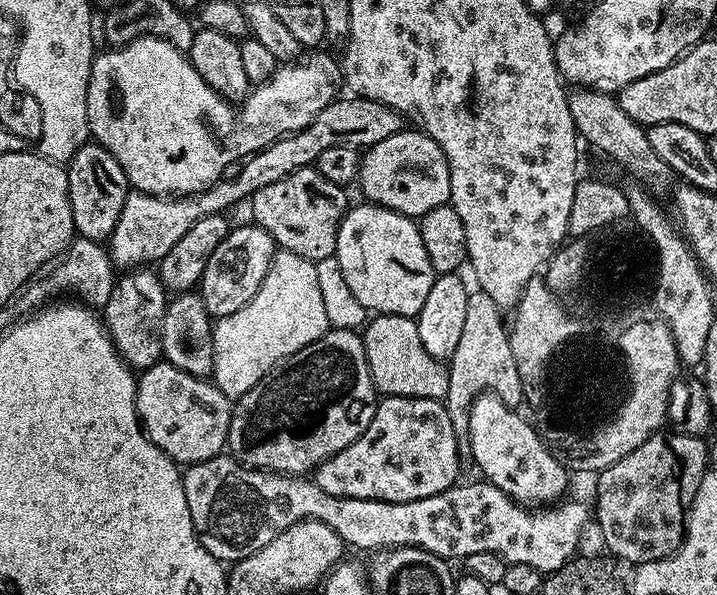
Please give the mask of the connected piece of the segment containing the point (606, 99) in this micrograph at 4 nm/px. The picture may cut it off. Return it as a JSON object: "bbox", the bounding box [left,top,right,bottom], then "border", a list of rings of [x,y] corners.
{"bbox":[568,87,674,193],"border":[[[573,87],[568,93],[568,105],[570,106],[570,118],[574,118],[576,135],[584,140],[592,148],[597,148],[604,156],[609,156],[624,168],[629,168],[641,183],[647,184],[657,193],[664,192],[668,187],[673,187],[674,174],[662,158],[650,146],[645,125],[639,124],[626,110],[622,110],[619,99],[611,92],[599,92],[593,88]]]}

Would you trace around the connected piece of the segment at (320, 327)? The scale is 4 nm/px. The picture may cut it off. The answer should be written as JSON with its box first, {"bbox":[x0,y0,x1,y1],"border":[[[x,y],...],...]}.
{"bbox":[211,251,328,402],"border":[[[277,251],[258,294],[254,294],[242,310],[234,310],[234,314],[215,321],[211,379],[222,394],[235,402],[263,382],[277,364],[283,364],[289,356],[322,338],[328,329],[315,263],[293,252]]]}

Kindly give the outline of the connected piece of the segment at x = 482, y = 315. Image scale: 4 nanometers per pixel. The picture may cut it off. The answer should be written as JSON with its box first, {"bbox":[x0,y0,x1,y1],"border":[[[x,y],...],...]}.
{"bbox":[442,290,525,458],"border":[[[479,290],[469,291],[462,339],[459,340],[452,359],[446,364],[450,390],[446,390],[446,398],[442,403],[448,409],[458,450],[464,458],[471,457],[472,454],[468,441],[468,411],[478,397],[486,392],[493,392],[495,396],[502,398],[502,402],[506,402],[506,406],[515,409],[525,403],[524,380],[518,374],[518,366],[510,348],[509,325],[500,316],[503,316],[502,310],[496,305],[494,298],[490,298],[490,294]]]}

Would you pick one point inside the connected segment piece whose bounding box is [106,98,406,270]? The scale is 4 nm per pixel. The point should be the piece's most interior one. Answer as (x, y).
(149, 226)

